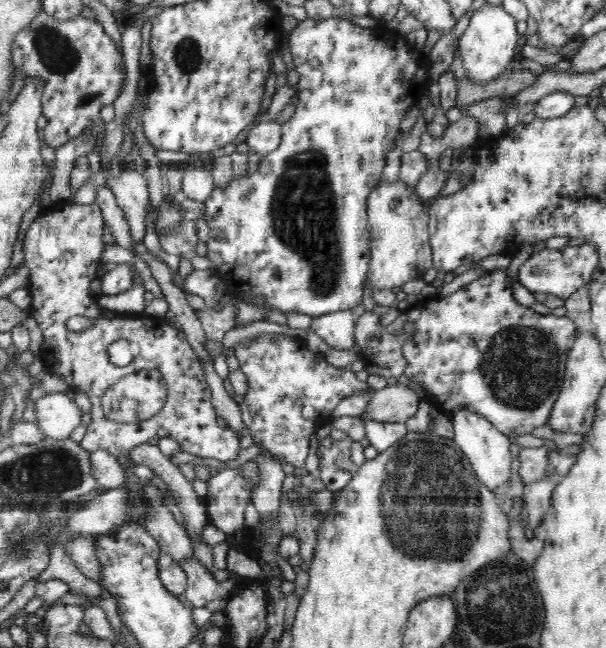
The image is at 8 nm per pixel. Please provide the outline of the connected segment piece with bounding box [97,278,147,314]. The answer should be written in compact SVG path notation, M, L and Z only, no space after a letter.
M137 278L132 284L132 288L116 294L116 296L100 294L97 296L97 303L100 308L116 311L117 314L143 314L147 305L144 301L144 294L146 294L145 287L141 279Z

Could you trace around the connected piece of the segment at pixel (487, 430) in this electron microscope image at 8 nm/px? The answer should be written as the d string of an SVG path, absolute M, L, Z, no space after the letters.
M460 407L450 415L454 425L455 443L462 449L464 455L471 462L476 475L484 487L488 488L494 495L507 493L510 489L509 479L511 476L510 440L503 432L496 429L494 425L484 416L468 411L468 407Z

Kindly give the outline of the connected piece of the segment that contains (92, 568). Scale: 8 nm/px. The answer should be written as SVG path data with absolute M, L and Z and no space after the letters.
M80 536L74 537L71 542L66 544L65 551L82 574L99 584L101 581L101 566L95 553L95 540L95 536L87 538Z

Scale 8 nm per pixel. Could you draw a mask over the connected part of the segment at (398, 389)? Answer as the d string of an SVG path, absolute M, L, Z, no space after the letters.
M400 383L386 385L373 392L366 410L358 417L362 420L405 423L414 416L421 399L414 390Z

